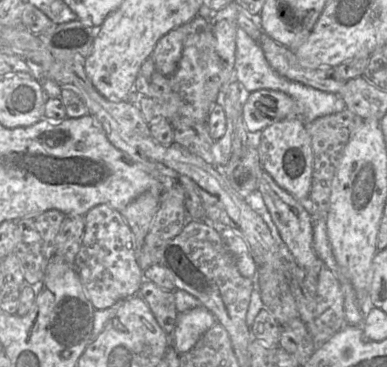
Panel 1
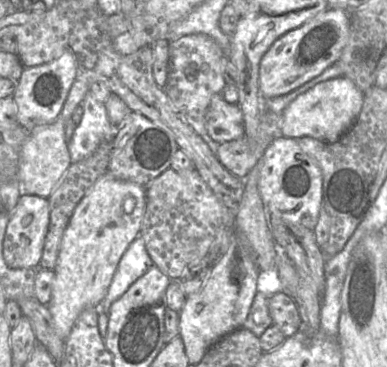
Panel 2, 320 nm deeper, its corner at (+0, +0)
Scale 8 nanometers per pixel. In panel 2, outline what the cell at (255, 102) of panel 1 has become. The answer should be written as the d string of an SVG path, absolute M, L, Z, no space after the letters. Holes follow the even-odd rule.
M342 76L318 83L297 96L282 112L282 136L299 139L309 136L335 142L355 123L363 105L363 92L349 78Z

